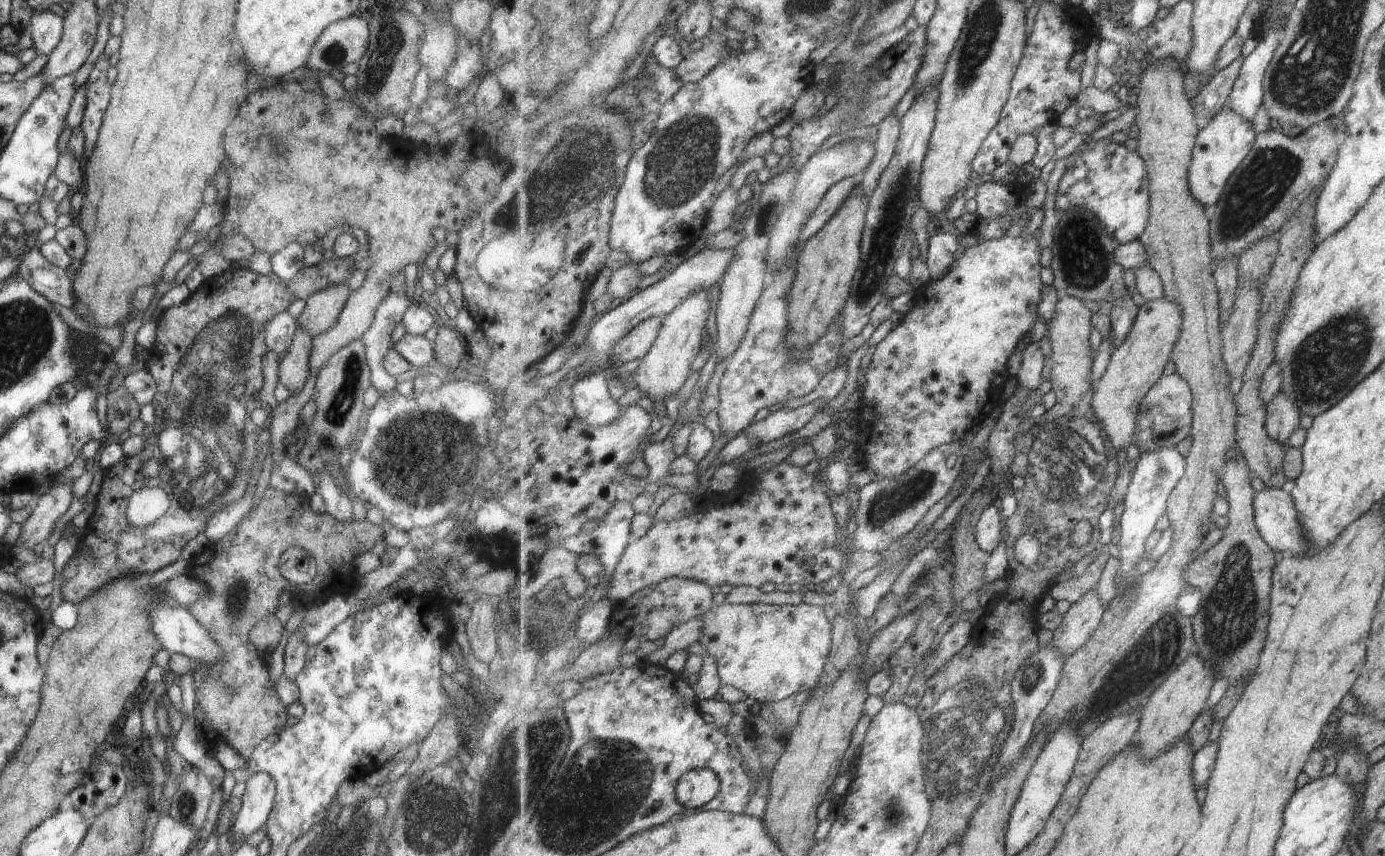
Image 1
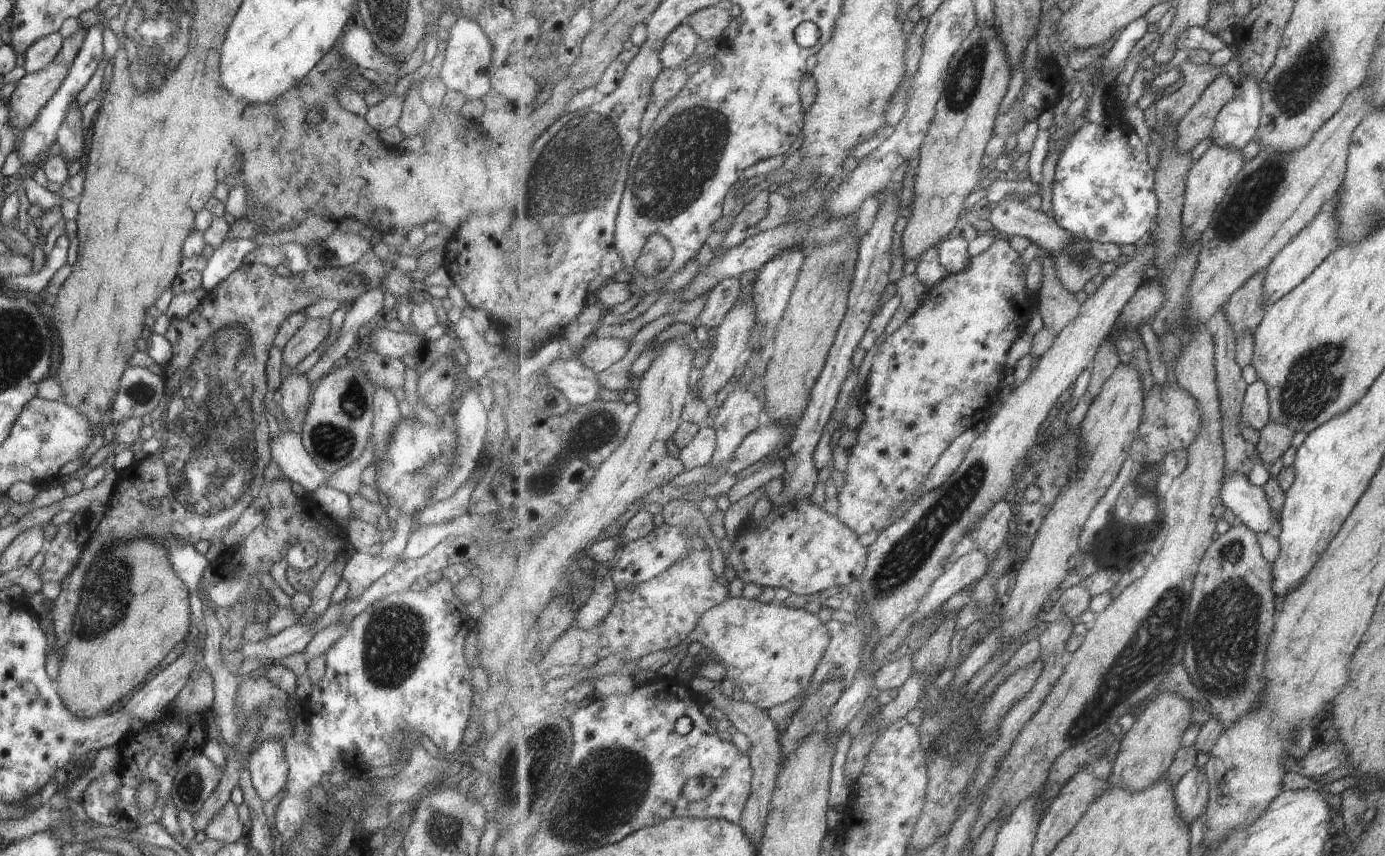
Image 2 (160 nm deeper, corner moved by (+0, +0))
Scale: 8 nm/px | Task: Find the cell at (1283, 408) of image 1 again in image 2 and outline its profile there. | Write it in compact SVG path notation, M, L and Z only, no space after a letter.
M1273 420L1260 432L1260 441L1254 447L1258 458L1265 463L1265 467L1277 464L1283 458L1283 454L1291 448L1293 444L1293 429L1285 425L1278 425Z

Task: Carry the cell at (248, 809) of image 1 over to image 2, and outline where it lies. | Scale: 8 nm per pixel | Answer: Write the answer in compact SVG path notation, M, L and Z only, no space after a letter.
M267 739L260 742L248 758L251 784L263 804L286 783L288 762L284 757L284 744L281 739Z

